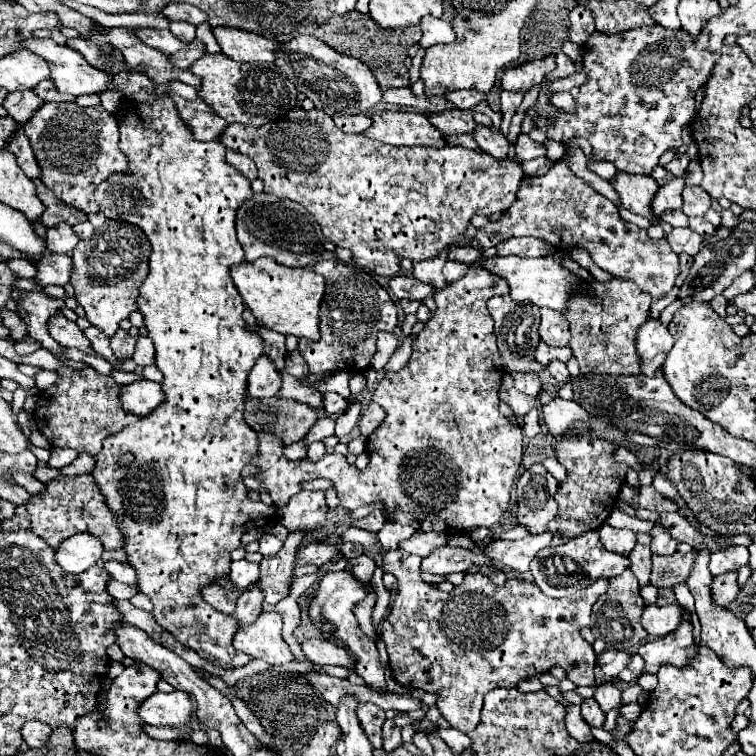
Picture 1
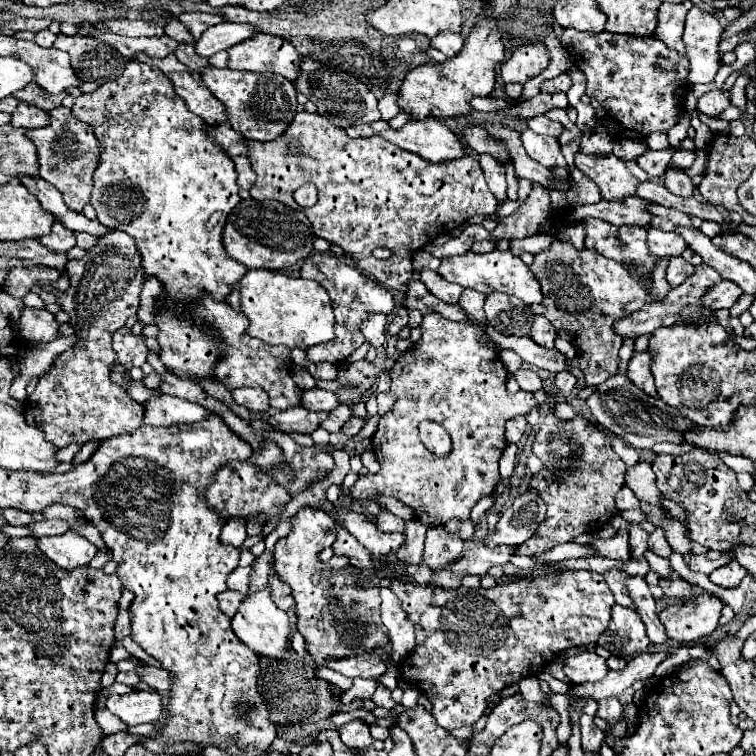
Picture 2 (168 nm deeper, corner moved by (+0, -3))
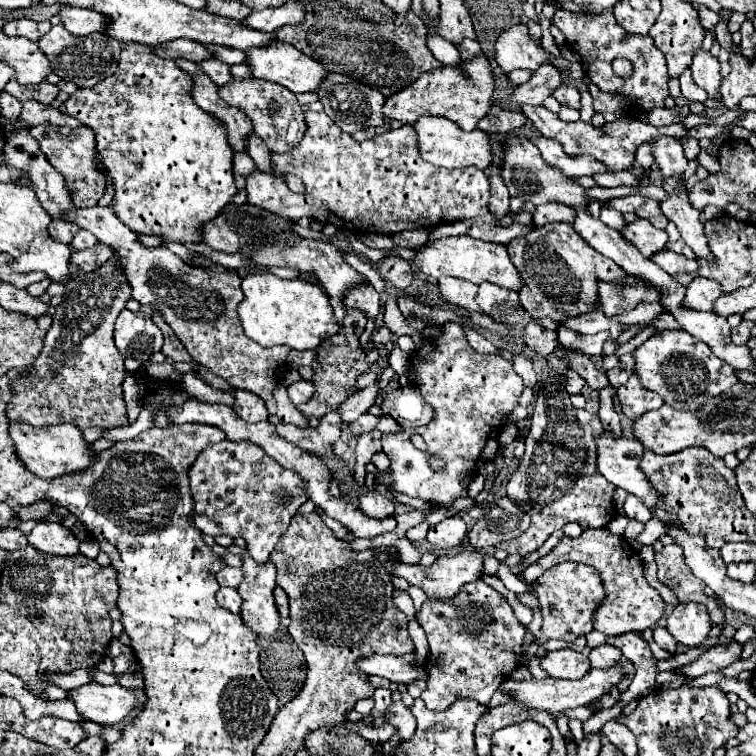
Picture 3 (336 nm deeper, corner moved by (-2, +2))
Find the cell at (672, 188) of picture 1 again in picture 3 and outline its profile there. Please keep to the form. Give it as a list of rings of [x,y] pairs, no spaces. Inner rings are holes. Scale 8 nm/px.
[[[558,202],[542,204],[532,214],[532,220],[534,220],[536,226],[544,226],[544,224],[550,224],[550,222],[568,222],[568,224],[572,224],[574,218],[576,218],[574,208],[566,206],[566,204],[558,204]]]

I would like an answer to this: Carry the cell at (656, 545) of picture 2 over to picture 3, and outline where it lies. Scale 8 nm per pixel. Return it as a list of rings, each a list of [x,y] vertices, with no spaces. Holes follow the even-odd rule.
[[[676,544],[664,546],[660,552],[656,552],[656,564],[658,564],[658,580],[662,584],[666,584],[680,602],[708,604],[712,624],[724,624],[720,644],[732,642],[734,626],[726,624],[726,618],[724,618],[718,602],[714,598],[706,596],[702,590],[704,584],[700,584],[700,580],[696,580],[696,576],[692,576],[692,572],[688,572],[688,566],[684,564],[684,554],[680,552],[680,548],[676,548]]]

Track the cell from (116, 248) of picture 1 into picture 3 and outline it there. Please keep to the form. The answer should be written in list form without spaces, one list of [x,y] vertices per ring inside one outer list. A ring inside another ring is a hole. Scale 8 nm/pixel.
[[[112,256],[112,260],[96,270],[72,278],[70,284],[66,284],[62,302],[56,306],[54,322],[34,362],[34,370],[30,370],[26,378],[12,382],[16,396],[6,406],[8,418],[22,418],[34,426],[74,424],[78,430],[128,426],[130,422],[122,398],[126,368],[112,334],[116,316],[126,308],[130,298],[132,286],[124,274],[120,256]]]

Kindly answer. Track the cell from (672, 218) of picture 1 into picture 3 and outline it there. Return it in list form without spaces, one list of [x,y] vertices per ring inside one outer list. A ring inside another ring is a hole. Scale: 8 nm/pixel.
[[[648,198],[648,200],[636,210],[636,214],[638,214],[640,218],[648,220],[650,224],[654,224],[656,228],[666,228],[666,226],[668,226],[668,218],[664,216],[664,212],[660,212],[660,204],[658,204],[656,200],[652,200],[652,198]]]

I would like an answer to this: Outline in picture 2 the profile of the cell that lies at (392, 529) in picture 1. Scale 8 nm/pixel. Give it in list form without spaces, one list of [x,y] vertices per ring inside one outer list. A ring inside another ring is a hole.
[[[380,511],[378,517],[376,517],[376,525],[380,531],[386,531],[386,533],[392,533],[392,531],[404,531],[404,521],[388,511]]]

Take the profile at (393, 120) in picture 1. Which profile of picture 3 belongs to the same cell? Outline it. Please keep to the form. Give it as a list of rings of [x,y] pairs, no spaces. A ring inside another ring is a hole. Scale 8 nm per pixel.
[[[422,116],[414,124],[414,130],[418,134],[418,150],[420,150],[422,158],[434,166],[444,166],[444,168],[476,166],[476,168],[484,170],[486,166],[492,164],[488,136],[482,130],[466,132],[458,124],[452,124],[450,120],[444,120],[440,116]]]

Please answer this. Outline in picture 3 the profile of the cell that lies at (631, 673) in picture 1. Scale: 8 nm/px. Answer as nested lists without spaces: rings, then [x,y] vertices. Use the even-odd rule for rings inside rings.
[[[602,644],[602,646],[596,646],[590,650],[588,658],[592,660],[592,668],[612,668],[620,662],[622,658],[622,652],[616,648],[616,646],[610,646],[610,644]]]

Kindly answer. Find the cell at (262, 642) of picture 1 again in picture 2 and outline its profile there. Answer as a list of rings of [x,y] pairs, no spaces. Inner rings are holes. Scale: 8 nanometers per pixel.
[[[270,587],[258,591],[258,593],[246,593],[238,613],[232,619],[232,629],[238,635],[238,639],[248,645],[252,651],[266,655],[266,657],[280,657],[286,651],[288,635],[290,635],[290,623],[286,611],[278,609],[270,599]]]

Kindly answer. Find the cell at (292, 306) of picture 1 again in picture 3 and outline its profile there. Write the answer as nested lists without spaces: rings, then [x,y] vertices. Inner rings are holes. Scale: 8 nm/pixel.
[[[248,272],[242,278],[242,290],[244,300],[238,314],[244,334],[264,348],[284,344],[294,350],[308,350],[320,346],[328,336],[340,332],[328,294],[314,282],[302,278],[282,280],[270,272]]]

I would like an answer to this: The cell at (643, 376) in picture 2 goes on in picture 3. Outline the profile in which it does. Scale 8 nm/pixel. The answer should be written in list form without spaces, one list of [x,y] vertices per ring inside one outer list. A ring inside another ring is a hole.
[[[632,374],[630,380],[618,388],[616,394],[618,394],[624,416],[628,416],[630,420],[636,420],[644,412],[656,410],[664,404],[664,400],[660,400],[660,396],[656,392],[650,392],[642,386],[638,374]]]

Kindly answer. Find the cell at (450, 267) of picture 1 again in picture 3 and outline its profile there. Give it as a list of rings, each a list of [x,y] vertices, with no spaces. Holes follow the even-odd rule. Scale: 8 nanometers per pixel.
[[[450,236],[450,238],[438,240],[438,242],[428,242],[424,248],[420,248],[414,262],[424,274],[428,274],[432,278],[440,278],[442,274],[446,274],[446,276],[454,276],[454,278],[464,278],[474,284],[492,282],[492,284],[498,284],[502,288],[516,290],[516,292],[526,286],[524,280],[520,278],[516,266],[512,264],[512,260],[508,256],[508,248],[504,244],[482,242],[472,236]]]

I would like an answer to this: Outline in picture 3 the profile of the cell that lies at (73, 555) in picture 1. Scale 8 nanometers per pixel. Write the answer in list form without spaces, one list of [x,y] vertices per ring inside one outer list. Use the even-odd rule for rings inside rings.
[[[58,522],[36,524],[36,528],[28,534],[28,542],[34,548],[54,556],[76,556],[80,552],[80,540],[72,534],[72,530]]]

